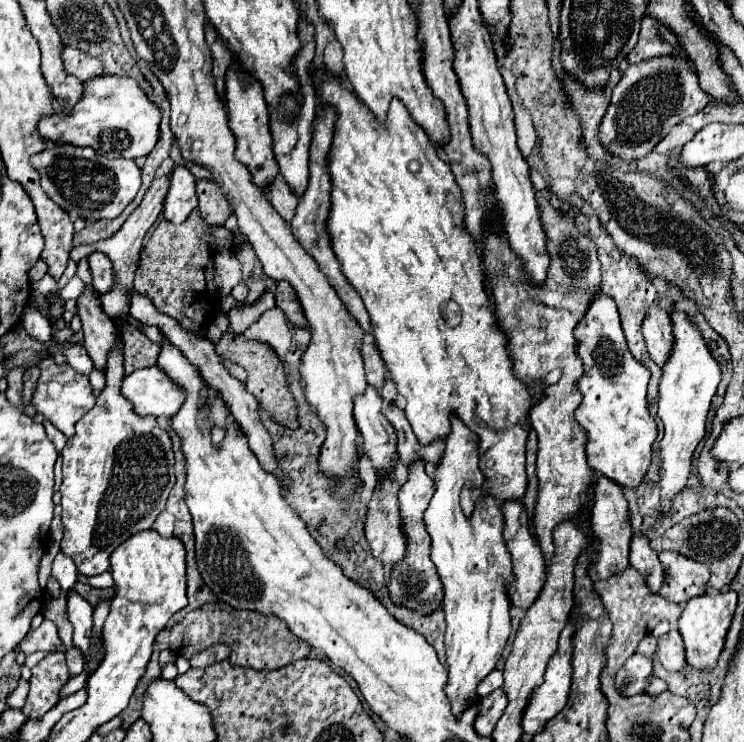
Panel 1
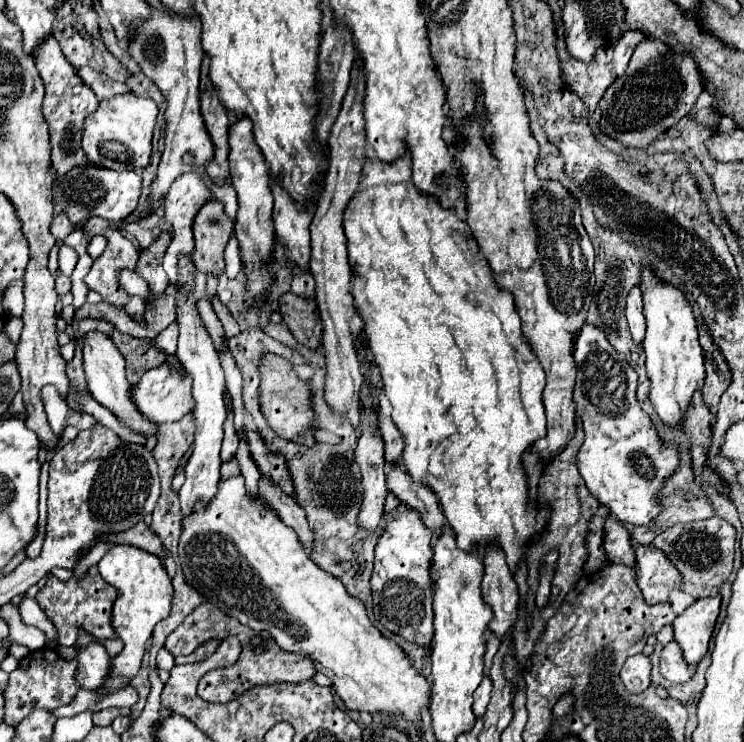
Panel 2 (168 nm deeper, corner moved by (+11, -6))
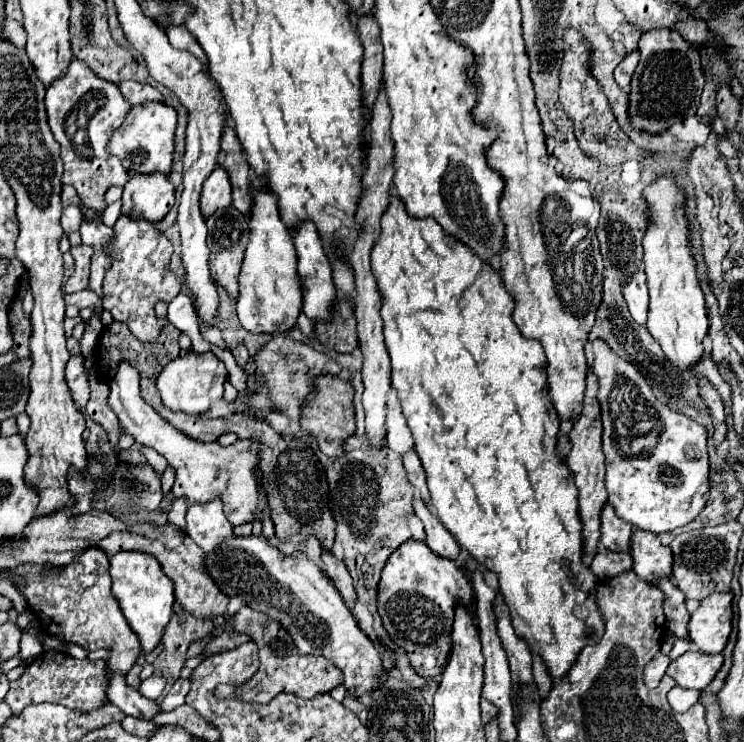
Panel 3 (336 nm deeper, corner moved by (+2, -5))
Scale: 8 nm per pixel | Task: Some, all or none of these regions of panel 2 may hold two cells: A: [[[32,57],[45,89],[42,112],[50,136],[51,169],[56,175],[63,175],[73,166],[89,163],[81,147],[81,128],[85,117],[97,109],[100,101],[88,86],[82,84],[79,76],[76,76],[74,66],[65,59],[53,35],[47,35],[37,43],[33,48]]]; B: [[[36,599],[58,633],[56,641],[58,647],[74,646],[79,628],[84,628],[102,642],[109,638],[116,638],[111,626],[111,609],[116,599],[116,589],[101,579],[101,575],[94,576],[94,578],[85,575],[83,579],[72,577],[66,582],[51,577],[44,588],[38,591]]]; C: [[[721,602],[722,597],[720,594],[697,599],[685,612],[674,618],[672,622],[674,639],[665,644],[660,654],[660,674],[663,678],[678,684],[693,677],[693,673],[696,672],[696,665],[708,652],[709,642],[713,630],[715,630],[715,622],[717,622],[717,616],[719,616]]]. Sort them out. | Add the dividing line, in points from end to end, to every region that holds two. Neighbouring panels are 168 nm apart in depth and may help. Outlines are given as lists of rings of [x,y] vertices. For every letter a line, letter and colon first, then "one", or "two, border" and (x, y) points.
A: one
B: one
C: two, border (674, 639), (681, 650), (682, 658), (687, 663), (695, 665)

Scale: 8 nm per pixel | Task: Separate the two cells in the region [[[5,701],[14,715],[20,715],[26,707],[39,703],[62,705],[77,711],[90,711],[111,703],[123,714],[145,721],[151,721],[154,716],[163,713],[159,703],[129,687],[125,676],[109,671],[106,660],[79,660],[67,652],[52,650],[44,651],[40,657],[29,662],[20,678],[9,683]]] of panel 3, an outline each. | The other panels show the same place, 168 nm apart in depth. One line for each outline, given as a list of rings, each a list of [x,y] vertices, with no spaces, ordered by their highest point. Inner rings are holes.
[[[44,651],[25,666],[19,679],[9,683],[5,701],[14,715],[33,704],[52,703],[77,711],[90,711],[109,703],[107,689],[110,675],[107,661],[75,659],[67,652]]]
[[[109,671],[110,681],[107,689],[109,703],[118,707],[127,716],[151,721],[154,716],[163,713],[161,705],[153,699],[141,695],[139,690],[129,687],[125,676]]]

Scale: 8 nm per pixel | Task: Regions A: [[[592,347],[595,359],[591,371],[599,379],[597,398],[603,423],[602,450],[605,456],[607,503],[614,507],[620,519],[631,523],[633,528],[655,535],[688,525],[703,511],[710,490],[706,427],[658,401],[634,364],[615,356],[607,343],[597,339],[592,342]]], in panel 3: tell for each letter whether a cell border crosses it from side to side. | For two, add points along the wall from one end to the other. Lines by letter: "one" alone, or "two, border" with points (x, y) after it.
A: one

